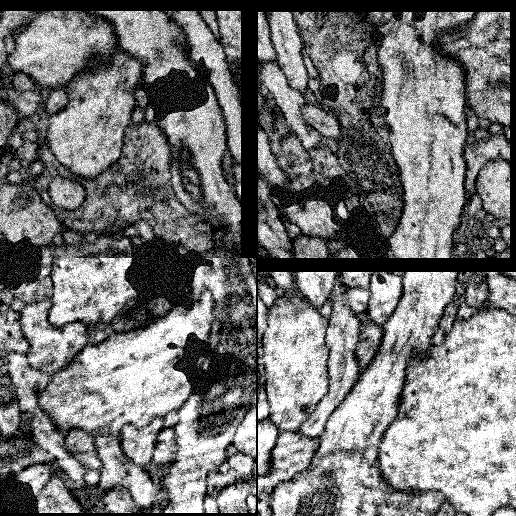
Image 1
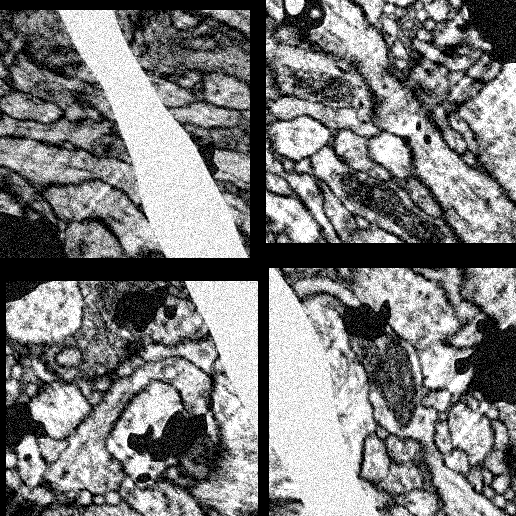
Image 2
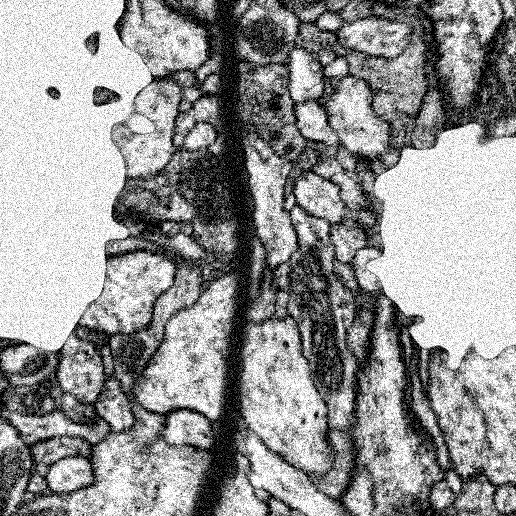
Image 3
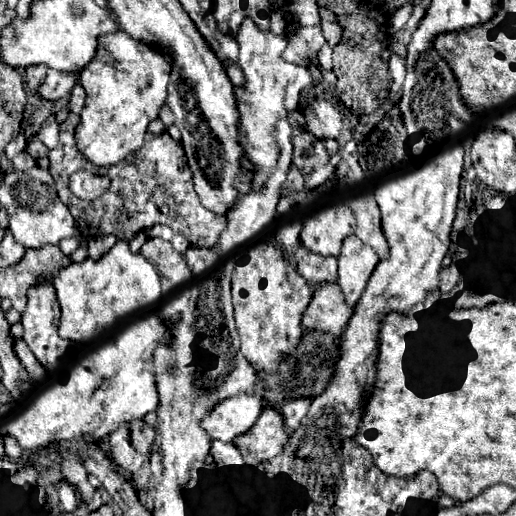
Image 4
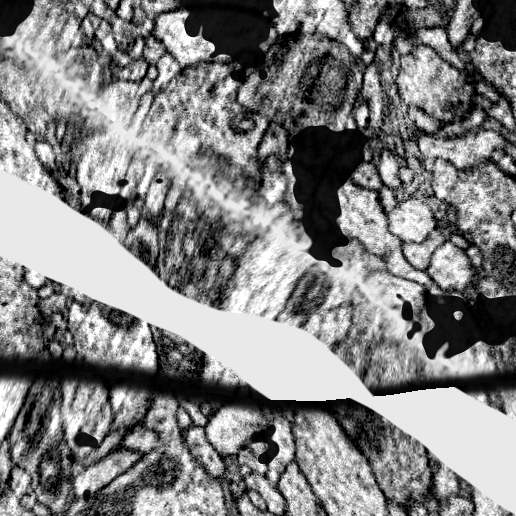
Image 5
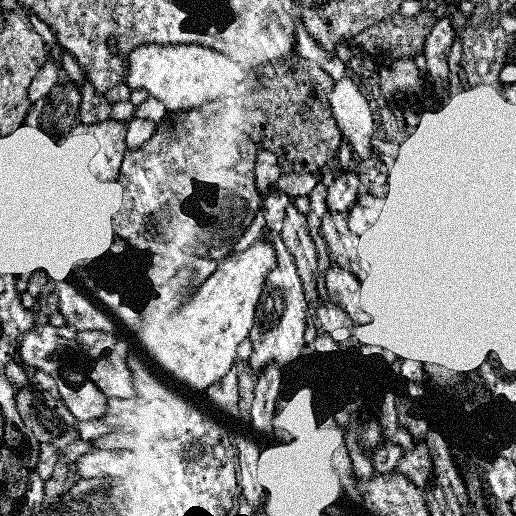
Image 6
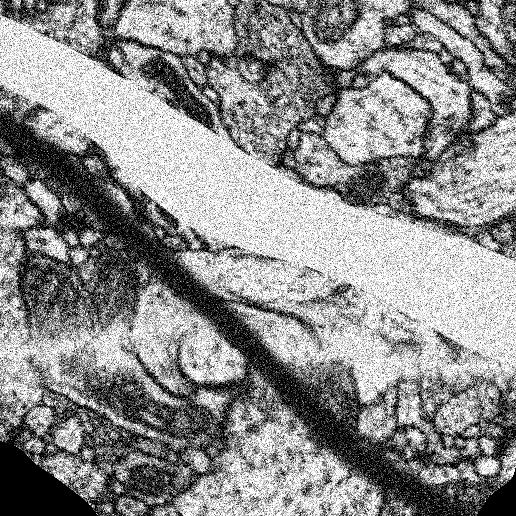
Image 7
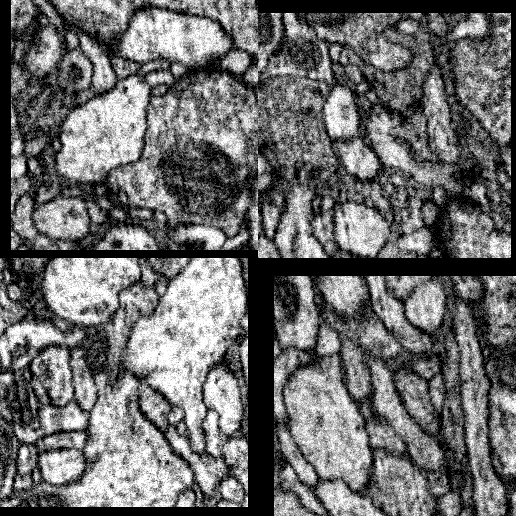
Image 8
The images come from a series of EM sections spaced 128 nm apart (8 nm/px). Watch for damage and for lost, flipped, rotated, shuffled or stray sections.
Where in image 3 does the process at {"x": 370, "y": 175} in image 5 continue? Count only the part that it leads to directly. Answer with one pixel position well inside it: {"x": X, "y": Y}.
{"x": 317, "y": 298}

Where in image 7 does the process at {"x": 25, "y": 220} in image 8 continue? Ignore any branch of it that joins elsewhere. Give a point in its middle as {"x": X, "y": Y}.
{"x": 396, "y": 36}

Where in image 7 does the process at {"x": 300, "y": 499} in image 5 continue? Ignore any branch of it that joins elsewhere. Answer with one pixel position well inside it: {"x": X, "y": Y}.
{"x": 464, "y": 409}

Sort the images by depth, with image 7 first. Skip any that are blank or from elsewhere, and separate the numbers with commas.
7, 4, 1, 2, 3, 8, 6, 5

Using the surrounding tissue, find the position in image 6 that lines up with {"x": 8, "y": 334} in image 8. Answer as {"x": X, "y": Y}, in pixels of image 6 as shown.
{"x": 16, "y": 343}

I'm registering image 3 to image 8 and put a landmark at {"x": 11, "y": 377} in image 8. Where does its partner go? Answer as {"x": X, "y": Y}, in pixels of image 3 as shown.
{"x": 40, "y": 386}

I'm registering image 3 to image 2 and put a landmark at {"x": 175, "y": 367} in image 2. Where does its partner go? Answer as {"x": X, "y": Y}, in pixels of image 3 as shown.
{"x": 185, "y": 264}

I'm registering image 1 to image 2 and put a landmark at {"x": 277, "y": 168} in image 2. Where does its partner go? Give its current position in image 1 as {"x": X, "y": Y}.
{"x": 287, "y": 220}

